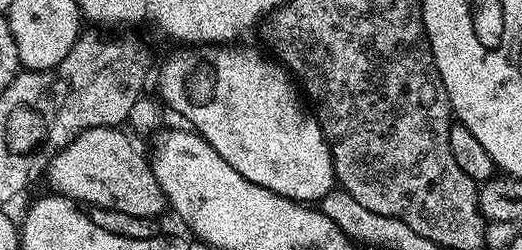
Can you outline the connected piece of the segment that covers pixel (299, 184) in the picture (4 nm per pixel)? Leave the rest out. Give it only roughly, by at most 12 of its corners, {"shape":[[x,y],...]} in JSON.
{"shape":[[177,47],[159,99],[242,178],[297,202],[336,184],[283,64]]}

